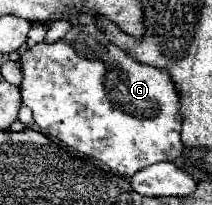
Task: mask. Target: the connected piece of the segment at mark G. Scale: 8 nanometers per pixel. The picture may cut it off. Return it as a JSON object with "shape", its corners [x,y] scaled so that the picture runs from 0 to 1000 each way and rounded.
{"shape":[[[425,107],[415,127],[340,127],[330,156],[264,215],[170,215],[94,283],[104,312],[104,498],[151,537],[160,595],[198,644],[302,702],[358,722],[387,751],[443,761],[547,829],[566,859],[613,868],[660,820],[736,790],[821,790],[858,761],[868,712],[849,683],[858,556],[840,537],[849,468],[783,341],[670,312],[632,293],[566,224],[528,215],[500,166]]]}

